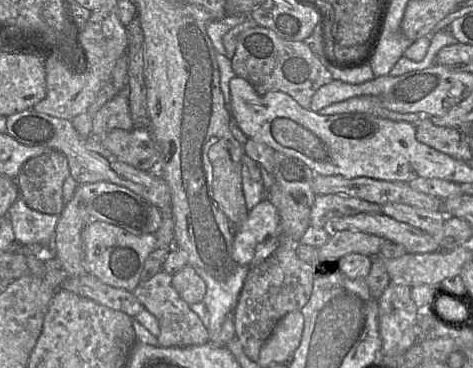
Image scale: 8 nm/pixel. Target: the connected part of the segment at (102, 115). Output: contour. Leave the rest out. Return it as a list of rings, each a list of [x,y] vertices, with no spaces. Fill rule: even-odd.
[[[128,87],[96,113],[92,123],[92,136],[100,136],[115,128],[127,131],[134,129],[129,110]]]

